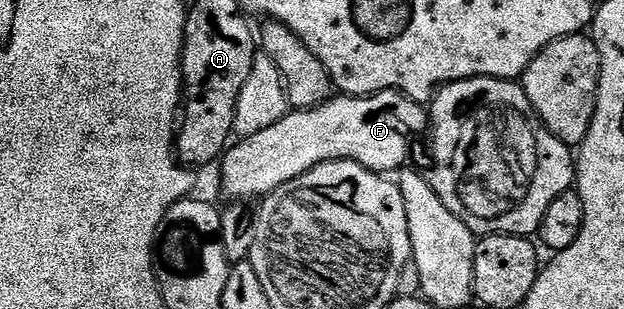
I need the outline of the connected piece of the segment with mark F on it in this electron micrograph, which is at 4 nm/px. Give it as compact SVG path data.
M385 89L382 93L372 93L368 97L334 95L315 109L287 112L286 117L280 119L280 123L272 123L268 131L260 131L260 135L243 137L237 143L231 144L220 161L222 189L230 196L230 199L250 199L246 197L265 199L284 183L329 161L354 161L376 174L390 175L390 172L393 174L407 164L406 156L410 153L410 137L416 136L417 133L425 134L427 129L427 110L401 91Z

